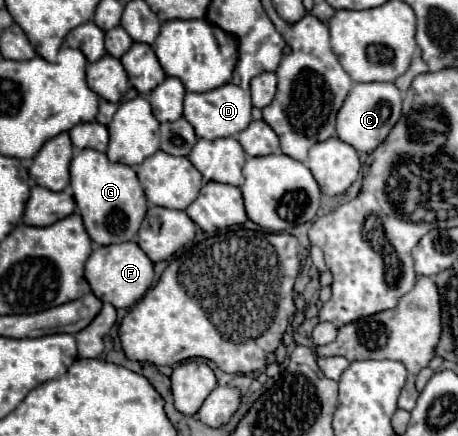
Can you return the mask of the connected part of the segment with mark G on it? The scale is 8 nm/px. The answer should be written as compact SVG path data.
M86 148L72 158L70 176L72 176L70 184L72 194L82 214L84 228L96 244L108 246L108 244L136 240L148 202L144 196L144 188L140 186L136 172L130 166L124 166L120 162L110 162L104 152Z

